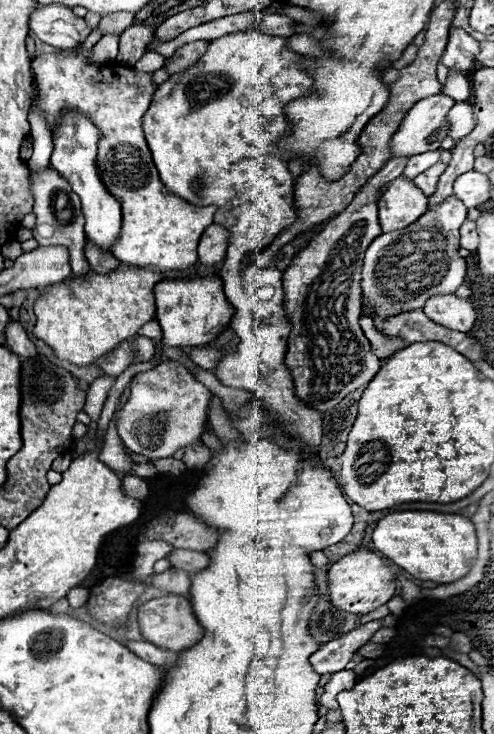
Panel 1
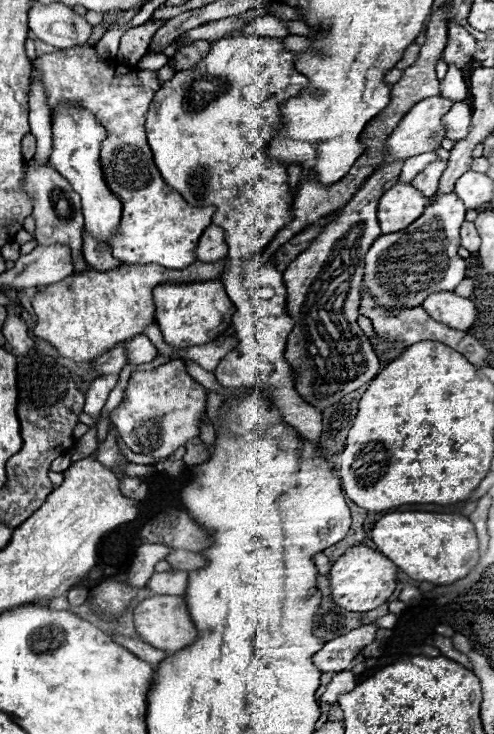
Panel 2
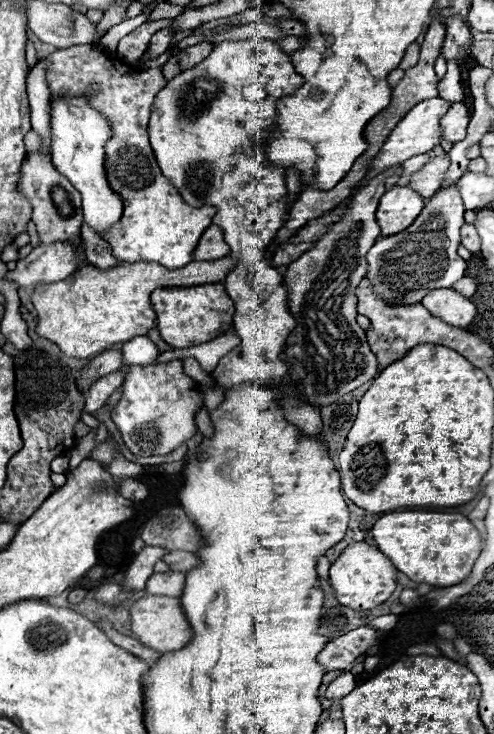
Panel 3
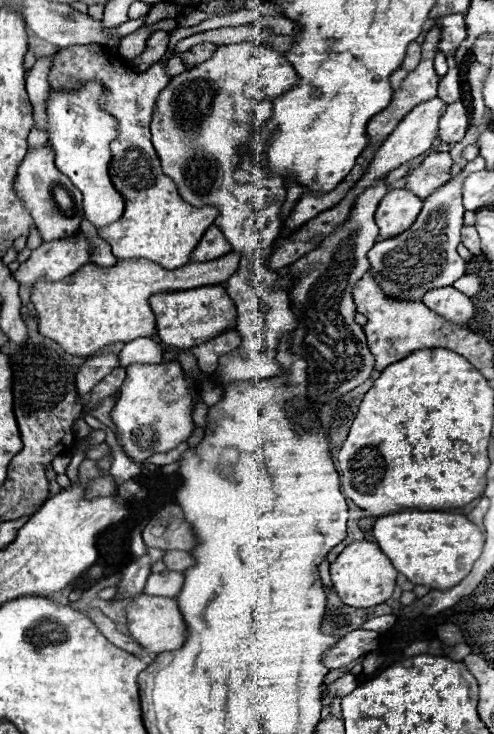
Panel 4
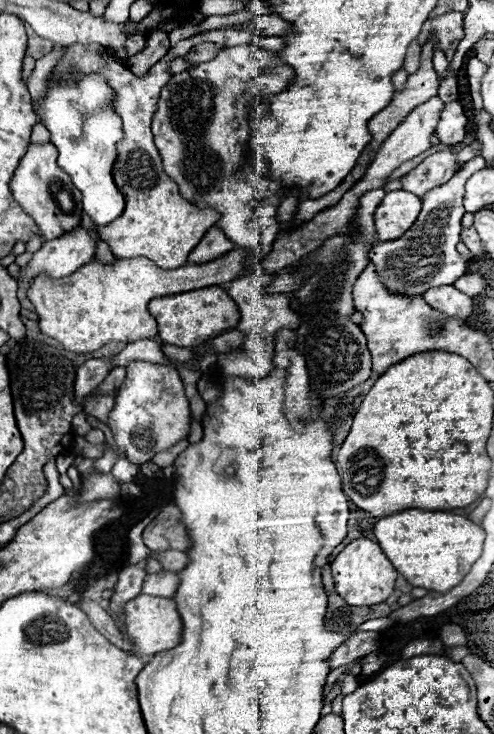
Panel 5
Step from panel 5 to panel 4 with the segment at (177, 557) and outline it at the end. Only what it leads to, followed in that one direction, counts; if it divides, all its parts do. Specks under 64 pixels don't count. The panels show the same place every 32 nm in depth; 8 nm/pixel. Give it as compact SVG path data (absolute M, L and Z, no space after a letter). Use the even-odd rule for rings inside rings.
M170 550L162 556L162 562L166 564L168 570L176 570L176 572L184 572L188 566L194 564L194 558L188 552L180 552L180 550Z

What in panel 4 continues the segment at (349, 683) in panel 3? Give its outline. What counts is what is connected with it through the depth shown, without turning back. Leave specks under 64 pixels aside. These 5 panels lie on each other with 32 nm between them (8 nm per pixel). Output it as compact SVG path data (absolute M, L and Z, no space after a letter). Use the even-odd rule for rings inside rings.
M344 674L342 678L338 678L338 680L332 684L332 690L336 690L336 696L346 696L346 694L350 694L357 686L358 681L356 676Z

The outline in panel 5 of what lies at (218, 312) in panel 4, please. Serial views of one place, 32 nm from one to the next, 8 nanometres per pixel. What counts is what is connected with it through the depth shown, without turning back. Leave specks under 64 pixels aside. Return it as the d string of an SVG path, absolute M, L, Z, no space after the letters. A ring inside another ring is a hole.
M208 286L174 296L154 298L150 300L148 310L158 322L158 338L164 344L174 344L182 348L194 348L208 342L208 338L216 338L218 334L234 330L238 326L238 306L220 286Z

